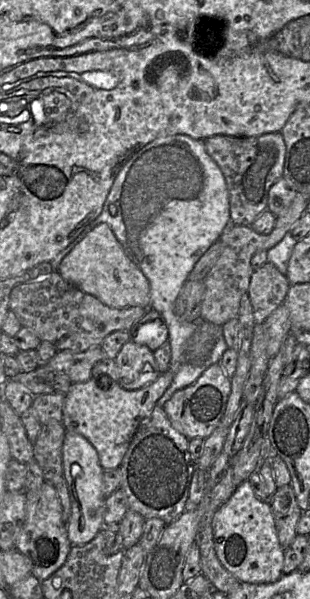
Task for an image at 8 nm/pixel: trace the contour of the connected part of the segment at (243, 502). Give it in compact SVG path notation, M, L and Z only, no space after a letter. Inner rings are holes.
M249 480L243 481L213 518L214 545L221 564L238 580L273 583L283 575L285 549L281 546L269 502L259 500Z

